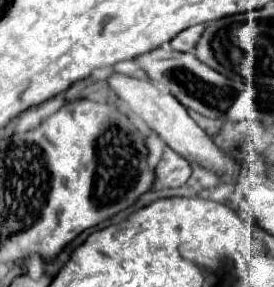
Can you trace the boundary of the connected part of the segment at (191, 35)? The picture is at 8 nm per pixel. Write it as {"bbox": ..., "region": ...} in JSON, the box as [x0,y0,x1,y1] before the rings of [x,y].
{"bbox":[171,24,207,52],"region":[[[197,24],[197,26],[191,26],[191,28],[183,30],[183,32],[179,32],[171,40],[171,48],[179,50],[179,52],[193,52],[195,44],[201,38],[201,34],[205,32],[205,28],[207,28],[207,24]]]}

